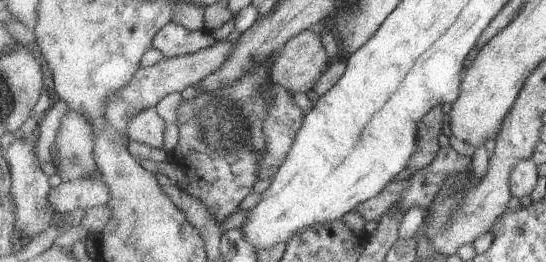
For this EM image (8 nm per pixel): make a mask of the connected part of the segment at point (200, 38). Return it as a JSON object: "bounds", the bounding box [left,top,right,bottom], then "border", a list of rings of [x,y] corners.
{"bounds":[153,22,216,57],"border":[[[171,22],[154,38],[153,49],[166,57],[180,57],[209,48],[216,42],[210,31],[190,31],[187,27]]]}

